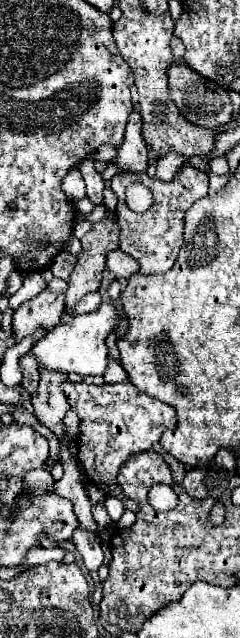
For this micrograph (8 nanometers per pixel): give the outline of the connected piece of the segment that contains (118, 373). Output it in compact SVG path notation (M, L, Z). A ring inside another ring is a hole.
M111 360L111 362L109 362L109 368L107 368L107 372L103 374L103 378L105 378L105 382L107 382L107 384L125 382L125 380L127 380L127 372L123 370L123 366L121 366L119 362Z

